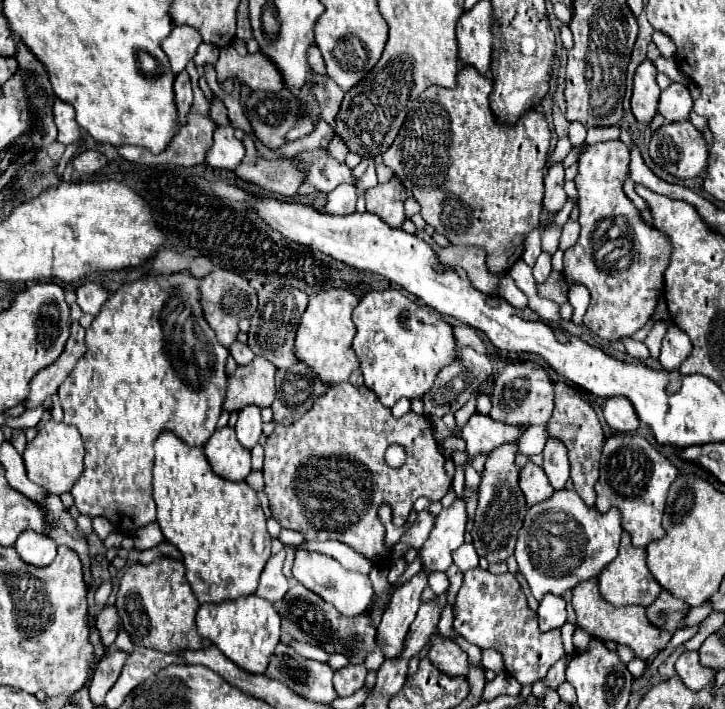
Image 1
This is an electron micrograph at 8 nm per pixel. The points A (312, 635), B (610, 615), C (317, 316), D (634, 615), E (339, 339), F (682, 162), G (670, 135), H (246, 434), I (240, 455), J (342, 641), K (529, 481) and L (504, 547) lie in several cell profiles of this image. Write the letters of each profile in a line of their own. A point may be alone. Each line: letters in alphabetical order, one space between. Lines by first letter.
A J
B D
C E
F G
H
I
K
L

